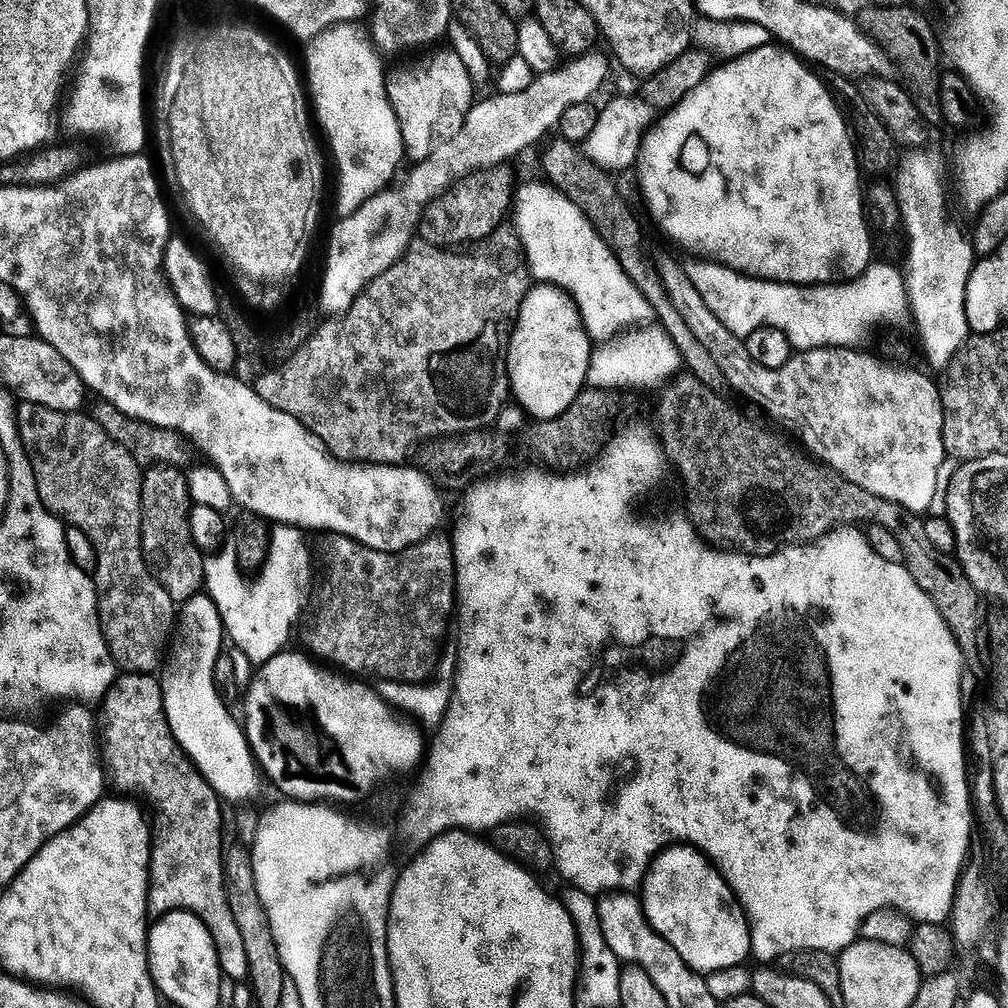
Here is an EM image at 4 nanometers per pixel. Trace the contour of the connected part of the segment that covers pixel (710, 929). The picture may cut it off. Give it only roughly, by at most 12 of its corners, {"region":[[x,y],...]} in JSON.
{"region":[[673,846],[642,896],[701,974],[747,965],[752,928],[705,853]]}

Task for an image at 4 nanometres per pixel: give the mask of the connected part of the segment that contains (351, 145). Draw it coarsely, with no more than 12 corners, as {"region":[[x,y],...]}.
{"region":[[321,37],[304,70],[341,169],[339,219],[405,161],[369,40]]}

